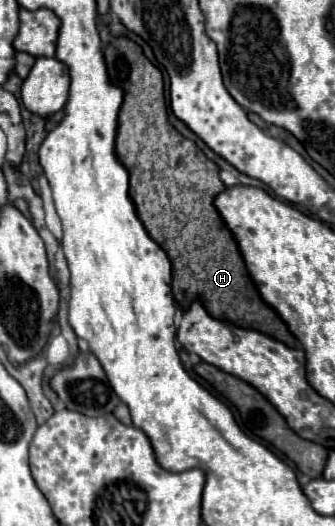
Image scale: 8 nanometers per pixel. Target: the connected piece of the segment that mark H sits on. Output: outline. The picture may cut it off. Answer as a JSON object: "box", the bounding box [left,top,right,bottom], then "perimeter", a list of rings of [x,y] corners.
{"box":[105,37,297,347],"perimeter":[[[115,37],[111,45],[105,47],[105,61],[111,83],[123,87],[125,91],[123,107],[119,111],[117,155],[129,169],[129,191],[139,219],[143,221],[151,239],[157,241],[171,259],[171,287],[175,301],[181,305],[181,309],[187,309],[195,299],[201,299],[213,317],[267,333],[289,347],[297,347],[297,339],[281,321],[277,311],[261,299],[253,279],[245,269],[245,261],[239,253],[233,233],[213,205],[215,195],[225,191],[225,185],[219,179],[217,163],[207,159],[191,139],[185,139],[169,123],[163,93],[163,73],[129,37]]]}

